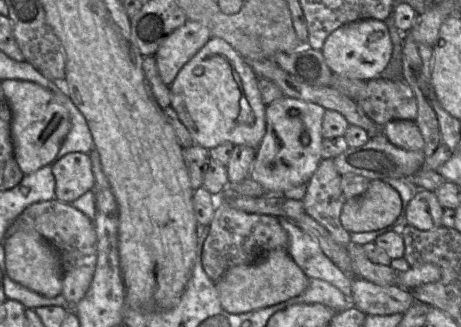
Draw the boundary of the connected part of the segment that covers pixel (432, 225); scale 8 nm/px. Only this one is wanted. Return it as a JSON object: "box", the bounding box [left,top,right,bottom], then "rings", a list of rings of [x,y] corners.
{"box":[406,190,443,231],"rings":[[[416,190],[406,210],[406,223],[421,231],[437,229],[443,226],[443,212],[434,191]]]}

